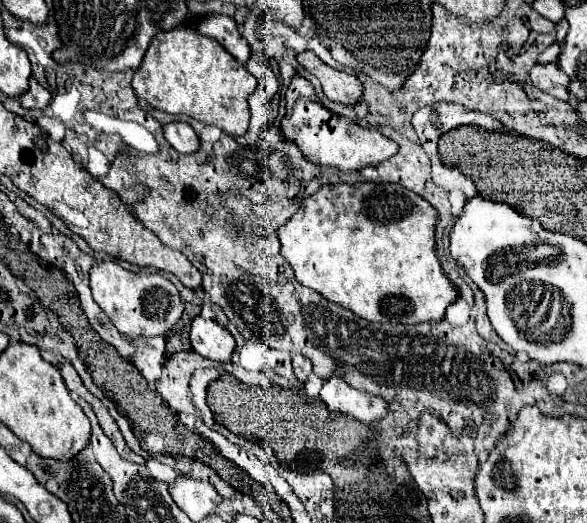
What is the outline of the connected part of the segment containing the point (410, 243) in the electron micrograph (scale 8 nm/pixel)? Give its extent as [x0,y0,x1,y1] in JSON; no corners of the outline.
[278,184,458,324]

